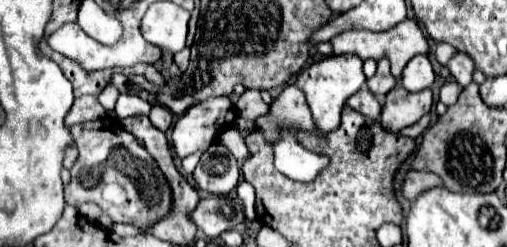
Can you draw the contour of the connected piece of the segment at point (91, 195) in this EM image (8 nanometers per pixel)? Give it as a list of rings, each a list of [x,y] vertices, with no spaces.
[[[105,116],[93,122],[71,126],[79,158],[71,168],[71,182],[65,188],[65,202],[81,208],[85,202],[97,204],[113,222],[131,224],[149,230],[167,218],[173,210],[171,188],[149,152],[137,144],[135,136],[125,132],[119,120]]]

